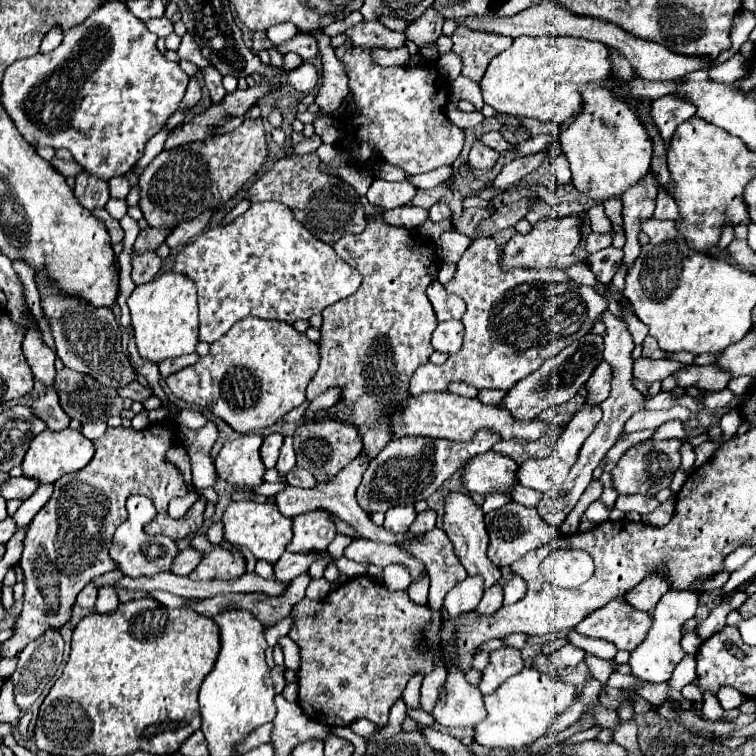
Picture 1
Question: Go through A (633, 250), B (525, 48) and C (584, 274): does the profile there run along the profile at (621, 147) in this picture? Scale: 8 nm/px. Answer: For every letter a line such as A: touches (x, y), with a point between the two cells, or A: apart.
A: touches (635, 184)
B: touches (588, 83)
C: apart

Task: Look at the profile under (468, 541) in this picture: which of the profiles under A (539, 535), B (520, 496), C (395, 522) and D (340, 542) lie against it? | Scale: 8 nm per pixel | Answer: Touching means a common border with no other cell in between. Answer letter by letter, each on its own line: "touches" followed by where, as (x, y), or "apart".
A: touches (488, 543)
B: apart
C: apart
D: apart

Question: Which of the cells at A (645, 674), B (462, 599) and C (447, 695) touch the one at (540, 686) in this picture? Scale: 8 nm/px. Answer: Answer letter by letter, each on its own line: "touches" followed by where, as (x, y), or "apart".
A: apart
B: apart
C: touches (484, 713)

